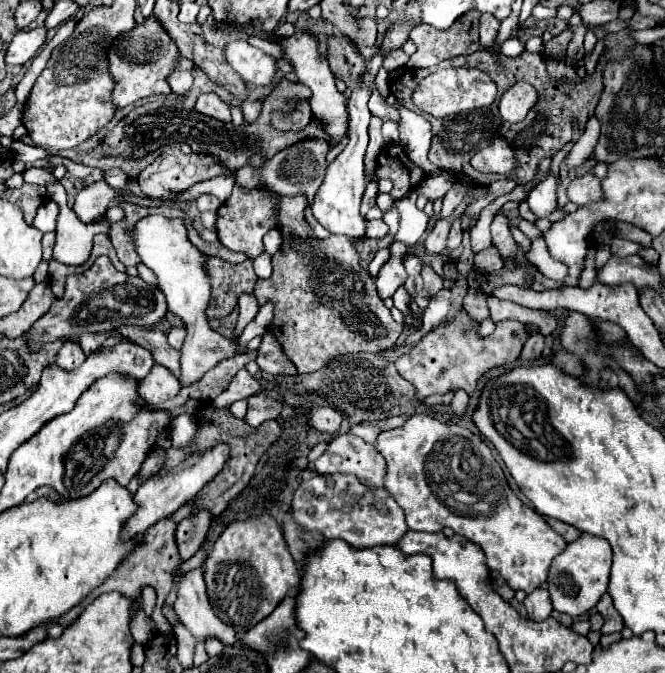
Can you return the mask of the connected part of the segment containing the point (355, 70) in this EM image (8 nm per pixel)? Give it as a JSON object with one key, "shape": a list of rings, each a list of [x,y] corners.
{"shape":[[[328,36],[328,58],[335,79],[341,78],[350,90],[354,90],[360,84],[366,60],[352,40],[348,36]]]}

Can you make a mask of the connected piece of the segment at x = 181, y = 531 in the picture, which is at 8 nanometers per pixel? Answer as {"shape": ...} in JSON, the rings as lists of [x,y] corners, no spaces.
{"shape":[[[198,514],[194,518],[184,518],[176,526],[176,542],[178,542],[178,552],[182,562],[190,560],[202,548],[210,522],[212,522],[210,514]]]}

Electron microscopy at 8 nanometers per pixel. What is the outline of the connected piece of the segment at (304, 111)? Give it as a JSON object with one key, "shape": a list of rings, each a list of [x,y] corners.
{"shape":[[[302,100],[288,114],[282,114],[282,112],[272,114],[272,124],[278,130],[302,130],[302,126],[306,126],[306,118],[310,118],[310,114],[312,114],[312,110],[310,110],[308,100]]]}

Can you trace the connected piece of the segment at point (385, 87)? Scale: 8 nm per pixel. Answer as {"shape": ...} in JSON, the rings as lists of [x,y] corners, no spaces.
{"shape":[[[383,67],[380,68],[375,78],[375,86],[382,98],[386,99],[390,95],[389,72]]]}

